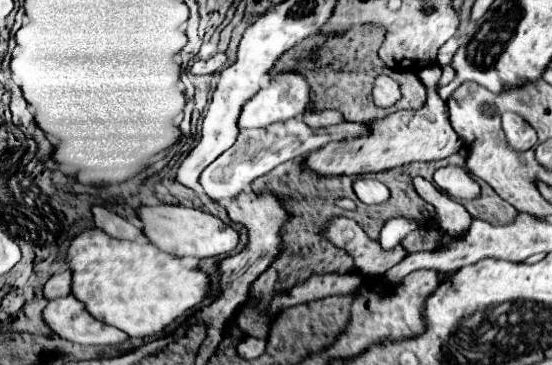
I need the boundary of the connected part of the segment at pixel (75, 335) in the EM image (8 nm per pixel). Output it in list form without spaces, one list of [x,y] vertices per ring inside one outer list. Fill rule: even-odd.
[[[74,295],[70,302],[72,309],[68,309],[68,301],[63,305],[60,298],[52,299],[44,309],[44,319],[54,333],[80,345],[118,345],[128,339],[124,331],[102,323],[88,311],[76,309],[73,299]]]

